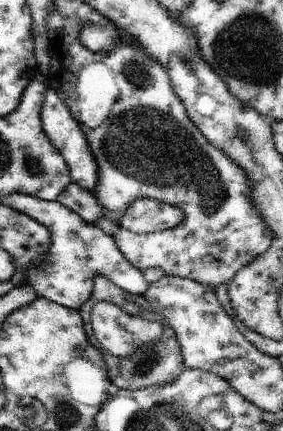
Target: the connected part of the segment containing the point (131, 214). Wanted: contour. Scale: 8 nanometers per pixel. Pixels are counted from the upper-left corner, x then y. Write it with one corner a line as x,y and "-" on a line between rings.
136,199
120,219
120,226
144,235
176,228
184,219
184,211
174,205
156,199

